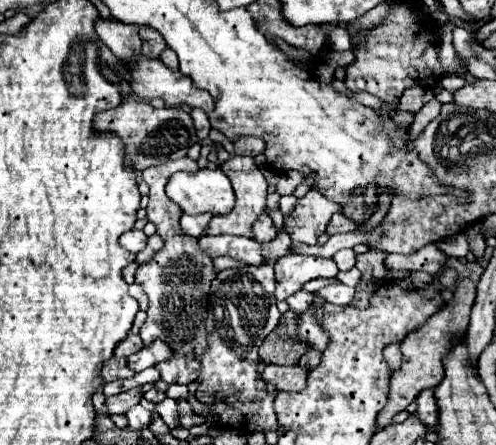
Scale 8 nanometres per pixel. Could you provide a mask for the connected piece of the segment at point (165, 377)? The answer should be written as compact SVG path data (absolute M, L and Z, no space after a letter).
M172 357L170 361L158 363L156 369L162 375L162 381L168 385L188 385L198 377L200 361L188 359L188 357Z

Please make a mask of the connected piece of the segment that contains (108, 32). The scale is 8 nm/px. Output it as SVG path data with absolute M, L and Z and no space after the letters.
M98 17L96 33L117 58L130 61L132 55L140 55L140 37L136 25L126 25L112 17L110 19Z

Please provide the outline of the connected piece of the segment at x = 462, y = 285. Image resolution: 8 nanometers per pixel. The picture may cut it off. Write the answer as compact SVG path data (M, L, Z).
M464 279L456 285L454 297L438 311L434 313L422 327L418 327L414 333L410 333L408 337L404 337L404 341L400 341L400 351L402 351L402 365L398 371L392 371L390 375L390 391L388 391L388 403L386 407L378 413L378 427L386 427L392 423L392 417L400 411L404 411L404 407L408 403L412 403L420 391L424 389L434 389L442 377L444 377L444 369L442 369L442 359L444 355L450 351L450 335L462 335L468 329L468 317L470 317L470 309L476 297L476 283L470 279Z

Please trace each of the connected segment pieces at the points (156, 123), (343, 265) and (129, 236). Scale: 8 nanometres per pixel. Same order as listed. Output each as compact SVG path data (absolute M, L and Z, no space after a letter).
M124 99L118 107L98 113L94 117L94 131L118 135L124 143L126 167L132 167L136 171L144 171L152 165L162 165L170 159L186 157L186 151L198 141L192 119L186 111L172 107L154 109L148 101L138 99Z
M342 249L333 256L339 271L348 271L355 266L356 253L353 249Z
M130 229L130 231L126 231L126 233L120 237L120 245L122 245L124 249L128 249L130 253L138 253L138 251L144 249L146 239L148 239L148 237L144 235L142 229Z

